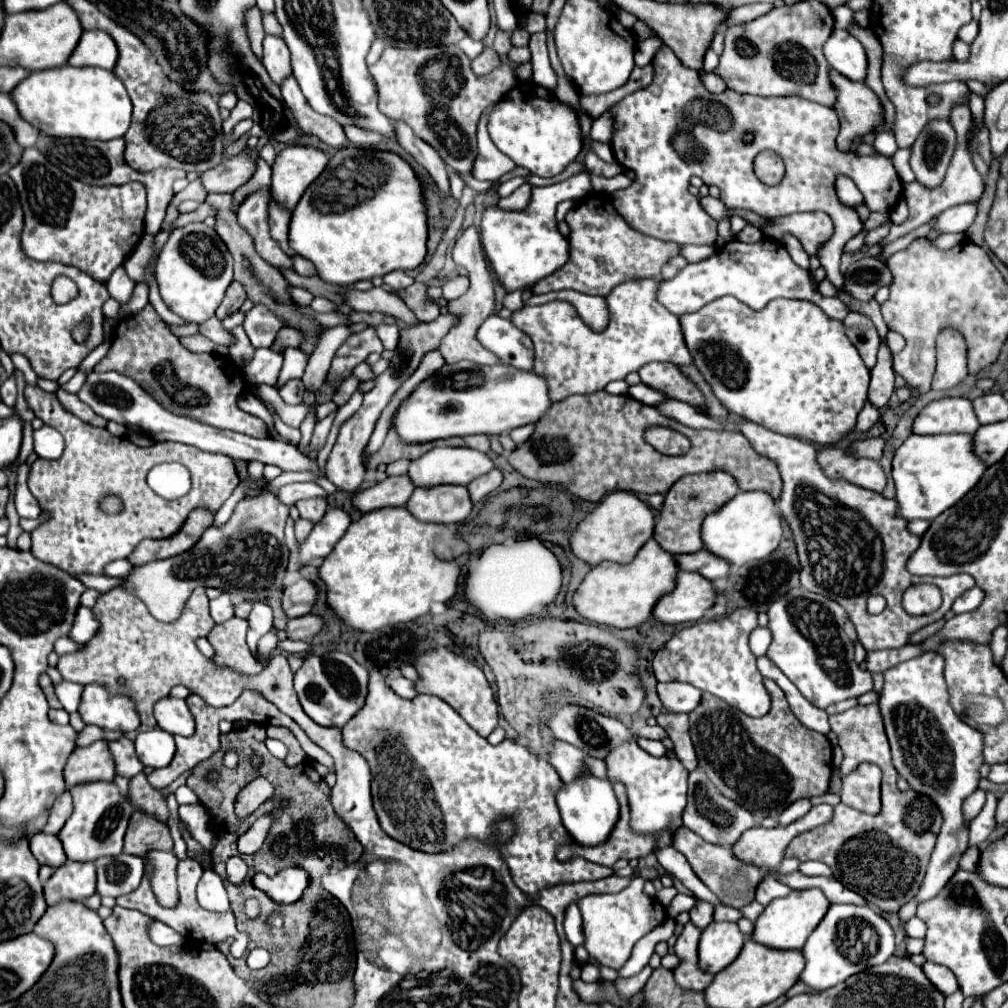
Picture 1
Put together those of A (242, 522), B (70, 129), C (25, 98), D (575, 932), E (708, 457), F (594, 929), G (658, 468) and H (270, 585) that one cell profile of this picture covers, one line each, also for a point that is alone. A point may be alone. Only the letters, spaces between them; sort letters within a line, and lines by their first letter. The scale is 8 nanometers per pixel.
A H
B C
D
E G
F

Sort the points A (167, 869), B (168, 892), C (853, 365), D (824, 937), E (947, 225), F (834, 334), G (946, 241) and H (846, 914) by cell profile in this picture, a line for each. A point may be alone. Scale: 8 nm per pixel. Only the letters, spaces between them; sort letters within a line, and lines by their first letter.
A B
C F
D H
E
G

